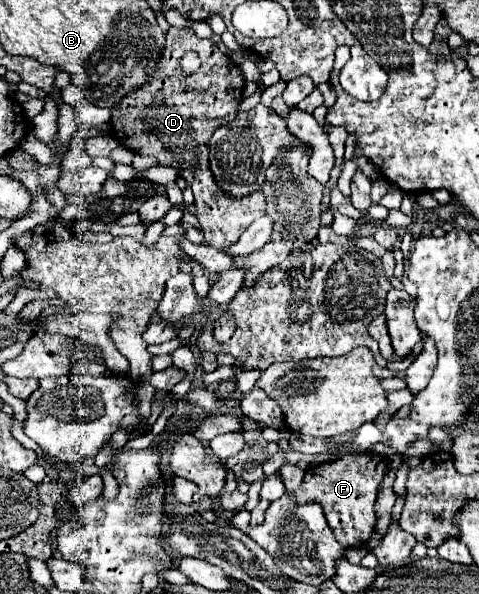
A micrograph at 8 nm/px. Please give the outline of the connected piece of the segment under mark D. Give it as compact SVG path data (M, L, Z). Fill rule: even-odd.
M171 26L165 34L165 48L153 62L147 82L111 108L111 136L141 156L157 158L161 166L177 168L181 178L187 180L187 186L195 194L195 214L205 232L205 244L217 250L237 242L243 230L265 214L261 192L237 198L229 196L217 186L213 172L209 170L209 138L215 126L221 126L237 114L243 84L245 78L241 68L235 66L227 54L219 52L211 40L197 38L193 30ZM187 50L197 52L201 58L201 68L191 76L183 76L179 68L179 58Z

